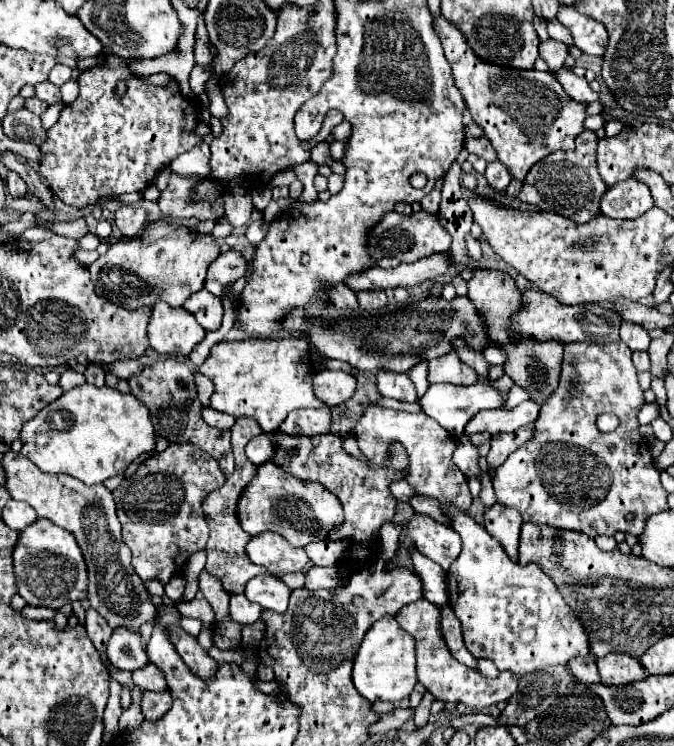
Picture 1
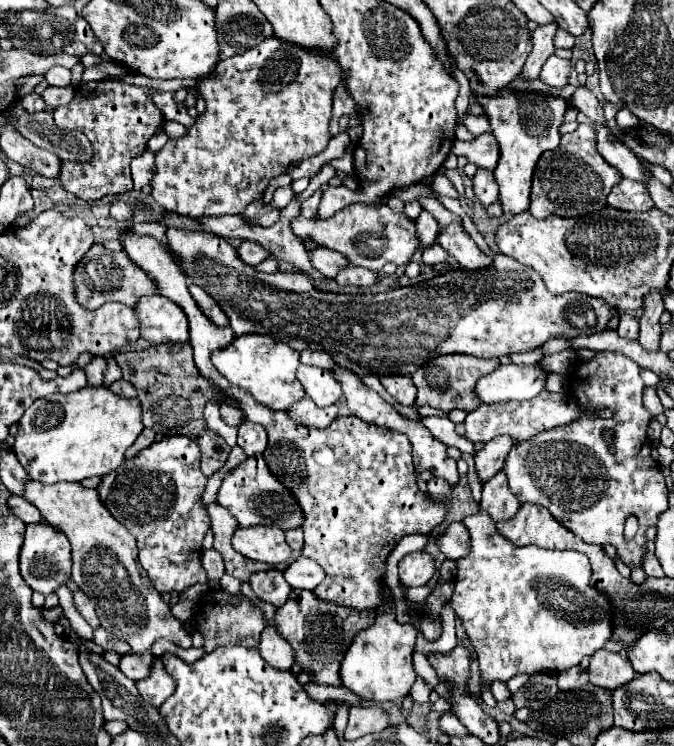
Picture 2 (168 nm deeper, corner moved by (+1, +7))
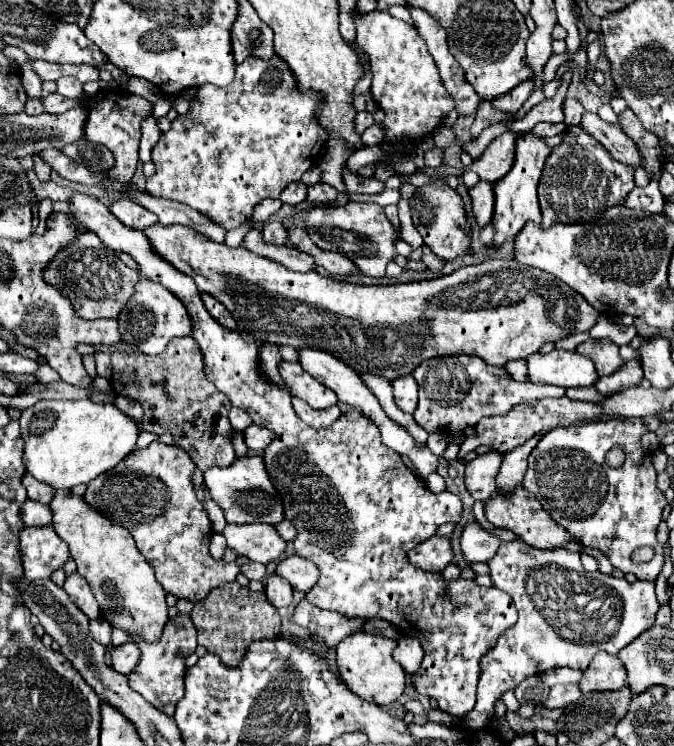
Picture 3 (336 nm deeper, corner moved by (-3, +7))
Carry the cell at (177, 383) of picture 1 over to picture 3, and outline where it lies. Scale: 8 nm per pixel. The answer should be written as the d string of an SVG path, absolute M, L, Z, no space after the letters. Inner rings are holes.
M191 336L171 340L159 356L147 356L139 350L115 350L111 354L111 364L111 388L115 388L115 394L135 398L145 410L141 422L143 430L155 434L169 432L201 472L233 464L237 456L229 440L233 428L227 418L231 404L229 398L217 392L217 388L205 378L203 356Z

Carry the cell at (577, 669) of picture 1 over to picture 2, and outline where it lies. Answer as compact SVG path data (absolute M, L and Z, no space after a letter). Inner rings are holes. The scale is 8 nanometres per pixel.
M573 666L573 668L563 670L563 672L557 674L557 688L559 688L561 692L579 690L579 688L583 688L587 682L589 682L589 674L583 672L579 666Z

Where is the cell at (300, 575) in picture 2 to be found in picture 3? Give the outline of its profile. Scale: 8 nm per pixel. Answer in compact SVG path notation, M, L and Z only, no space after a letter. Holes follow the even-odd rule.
M301 556L281 560L277 566L277 574L301 592L309 592L309 588L313 588L313 584L319 580L319 568L311 560L305 560Z

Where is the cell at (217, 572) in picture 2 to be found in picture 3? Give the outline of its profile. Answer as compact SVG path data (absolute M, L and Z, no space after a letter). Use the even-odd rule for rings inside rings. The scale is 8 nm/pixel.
M213 534L211 546L209 546L209 552L211 552L211 556L213 556L215 560L221 560L225 550L227 550L227 544L225 544L225 536L223 536L223 534Z

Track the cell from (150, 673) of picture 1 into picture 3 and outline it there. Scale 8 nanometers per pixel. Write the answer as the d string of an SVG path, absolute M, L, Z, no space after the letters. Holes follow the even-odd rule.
M127 642L127 644L123 644L123 646L113 648L111 658L113 658L111 666L113 666L117 672L121 672L121 674L127 676L127 674L133 672L133 668L137 666L137 660L141 658L141 650L139 650L135 644Z

